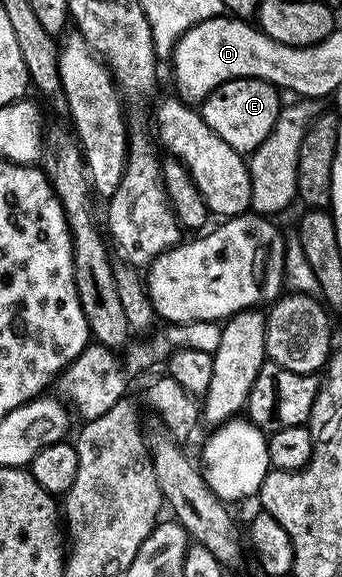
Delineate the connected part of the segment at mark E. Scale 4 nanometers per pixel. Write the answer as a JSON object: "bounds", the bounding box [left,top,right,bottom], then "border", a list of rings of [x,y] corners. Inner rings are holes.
{"bounds":[201,80,281,154],"border":[[[226,80],[202,101],[201,115],[212,130],[233,146],[233,150],[250,154],[265,142],[274,128],[281,109],[279,96],[280,89],[264,80]]]}

